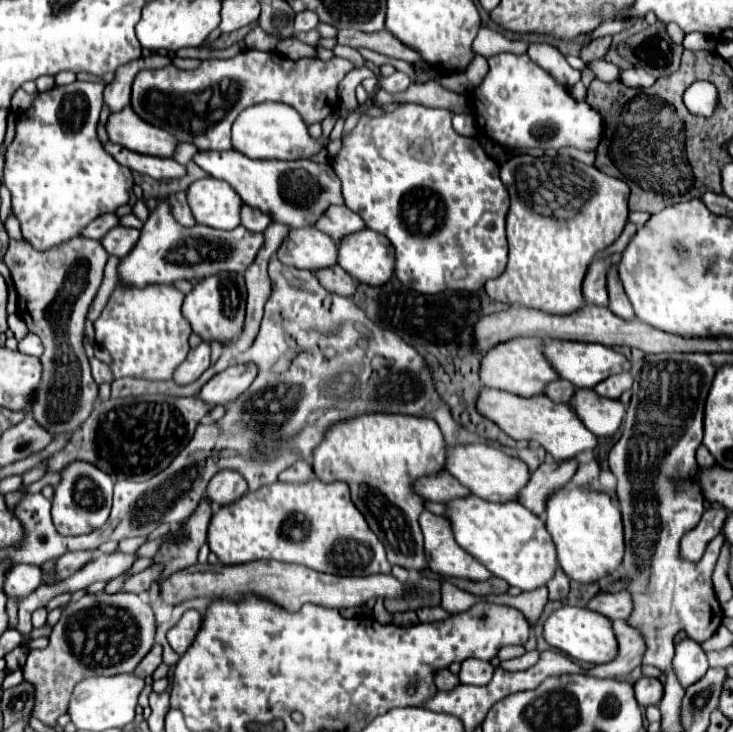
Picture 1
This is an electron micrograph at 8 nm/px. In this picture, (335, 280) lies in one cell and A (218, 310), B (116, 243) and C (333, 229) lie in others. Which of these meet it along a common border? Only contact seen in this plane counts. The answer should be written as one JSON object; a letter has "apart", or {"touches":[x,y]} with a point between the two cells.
{"A":"apart","B":"apart","C":"apart"}

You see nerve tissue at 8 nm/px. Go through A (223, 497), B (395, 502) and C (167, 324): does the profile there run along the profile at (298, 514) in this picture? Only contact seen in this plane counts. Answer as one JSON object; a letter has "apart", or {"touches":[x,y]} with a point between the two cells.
{"A":{"touches":[233,501]},"B":{"touches":[360,513]},"C":"apart"}

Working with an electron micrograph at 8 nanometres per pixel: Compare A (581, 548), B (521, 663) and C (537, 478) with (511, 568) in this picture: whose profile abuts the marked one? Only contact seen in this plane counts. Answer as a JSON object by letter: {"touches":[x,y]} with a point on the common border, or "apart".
{"A":{"touches":[552,541]},"B":"apart","C":{"touches":[528,510]}}

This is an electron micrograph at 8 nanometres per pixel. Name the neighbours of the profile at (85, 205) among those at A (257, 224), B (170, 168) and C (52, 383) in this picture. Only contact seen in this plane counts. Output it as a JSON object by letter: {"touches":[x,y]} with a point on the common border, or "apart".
{"A":"apart","B":{"touches":[116,159]},"C":{"touches":[49,247]}}

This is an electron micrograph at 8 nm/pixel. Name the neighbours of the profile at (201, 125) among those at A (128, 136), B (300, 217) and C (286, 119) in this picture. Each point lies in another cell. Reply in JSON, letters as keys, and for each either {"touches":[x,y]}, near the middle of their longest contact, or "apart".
{"A":{"touches":[154,124]},"B":{"touches":[216,150]},"C":{"touches":[259,103]}}

